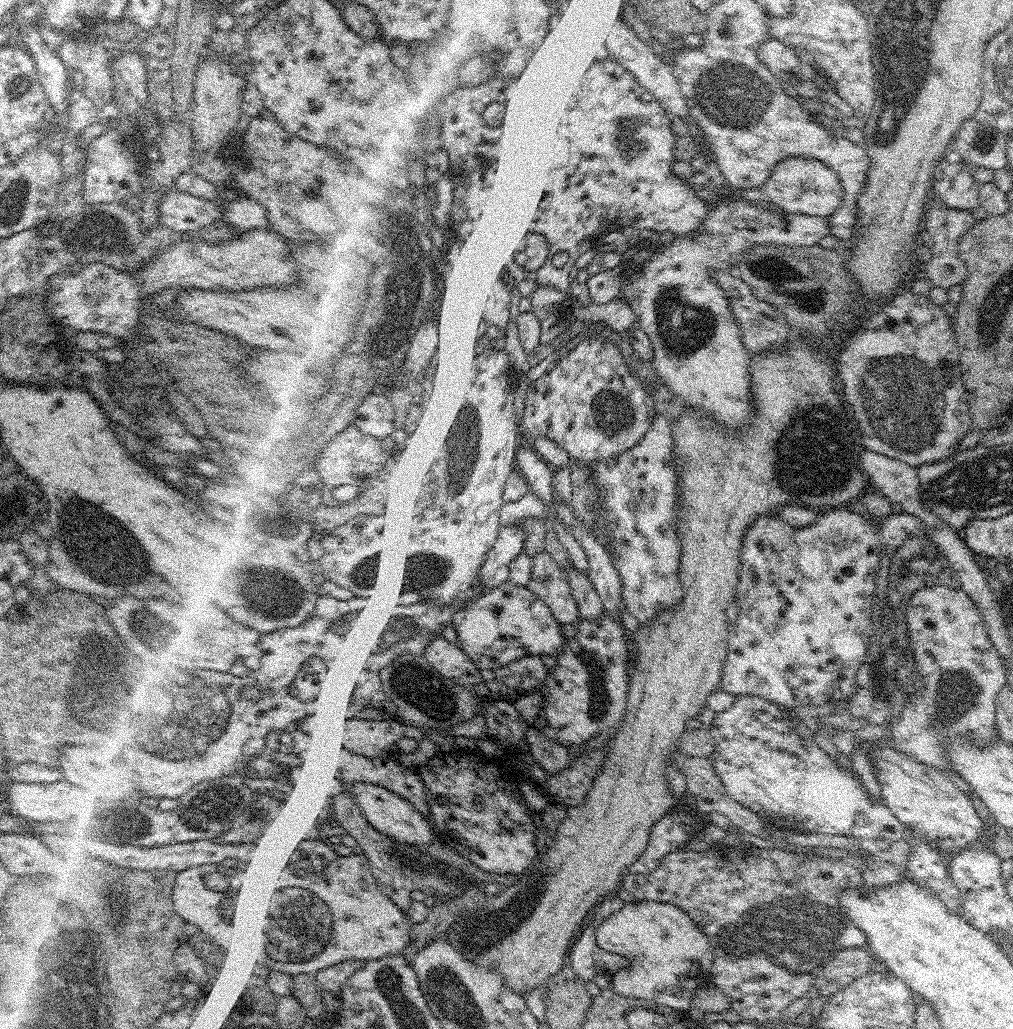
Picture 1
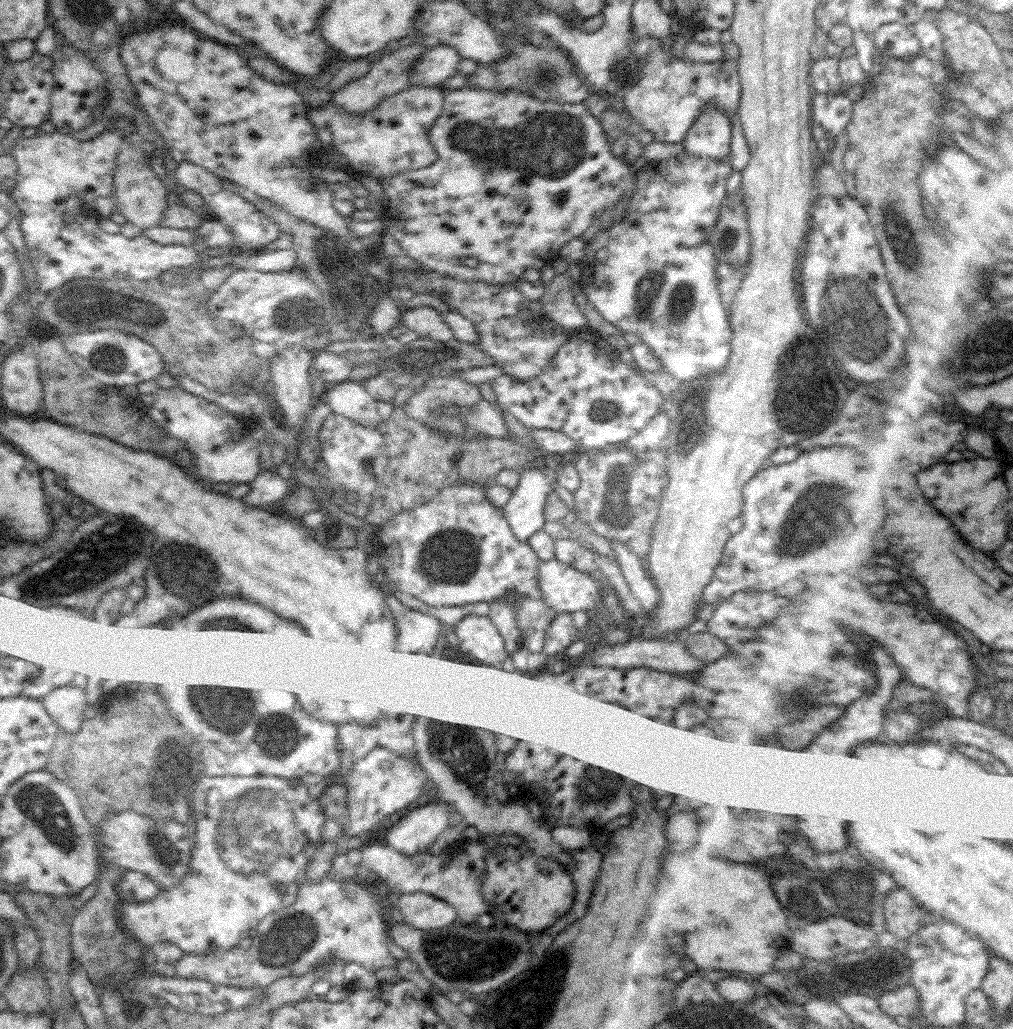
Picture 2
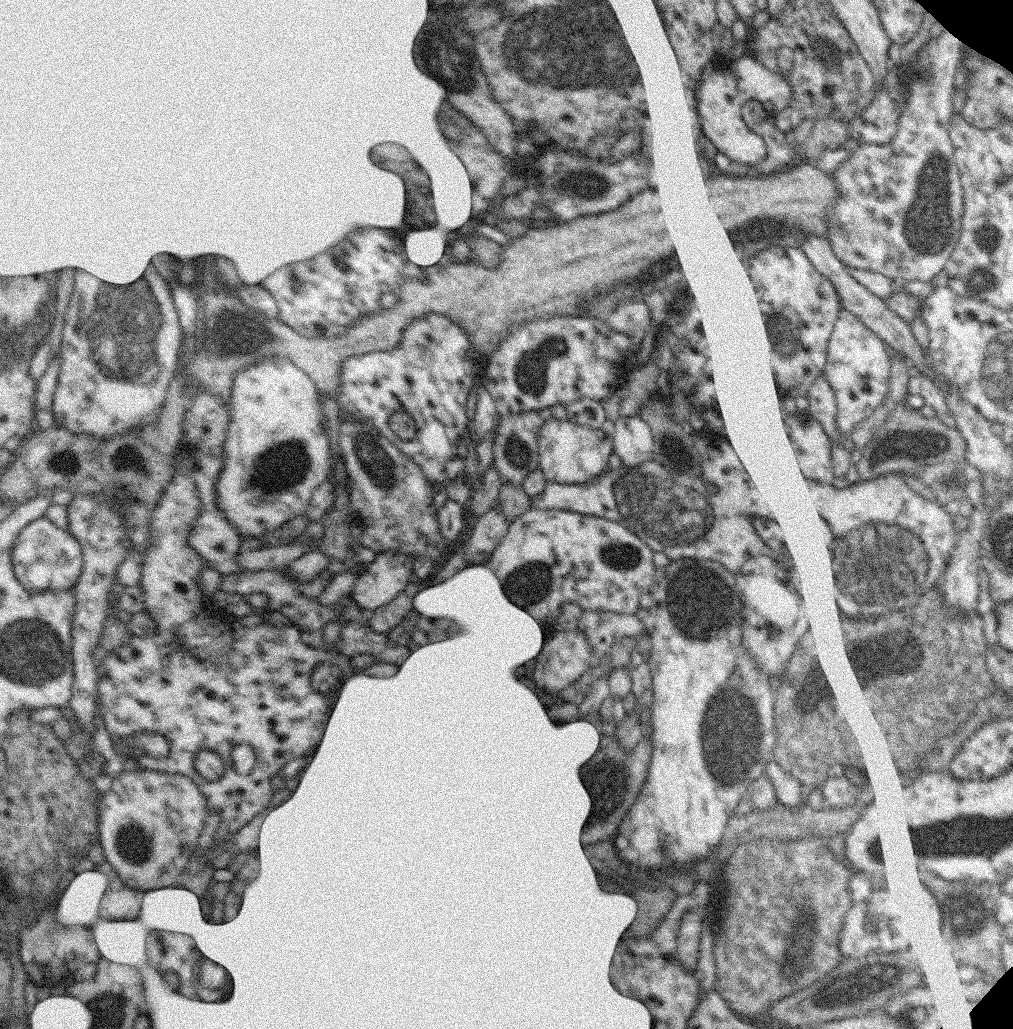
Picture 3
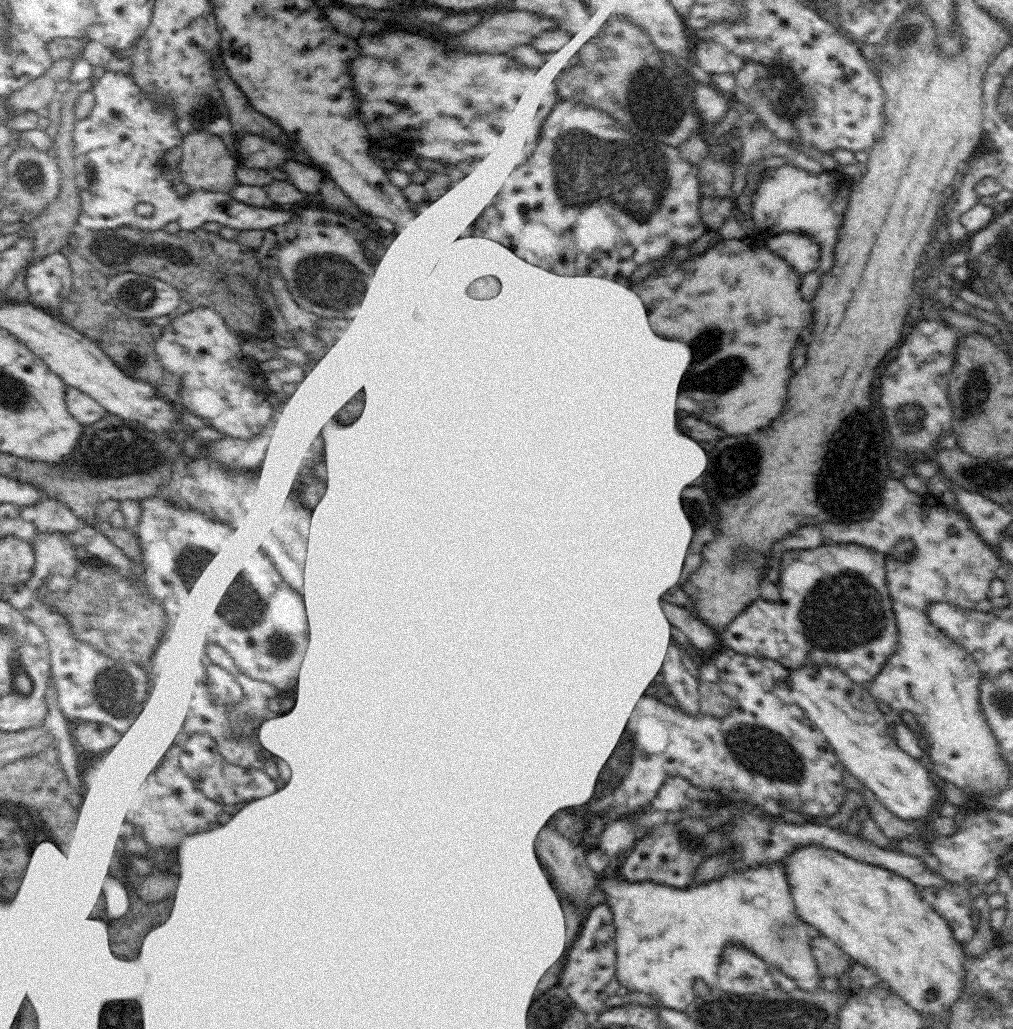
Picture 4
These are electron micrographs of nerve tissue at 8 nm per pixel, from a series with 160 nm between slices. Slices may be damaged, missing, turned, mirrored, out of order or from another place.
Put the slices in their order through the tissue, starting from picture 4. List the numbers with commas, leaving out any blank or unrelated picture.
4, 2, 1, 3

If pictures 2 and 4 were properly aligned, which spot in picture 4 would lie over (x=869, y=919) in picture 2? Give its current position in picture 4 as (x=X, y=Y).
(x=796, y=965)

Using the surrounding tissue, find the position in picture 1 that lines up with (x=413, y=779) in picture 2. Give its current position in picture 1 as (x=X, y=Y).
(x=366, y=695)

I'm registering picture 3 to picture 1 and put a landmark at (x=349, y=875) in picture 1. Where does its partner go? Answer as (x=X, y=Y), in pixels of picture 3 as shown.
(x=939, y=365)

